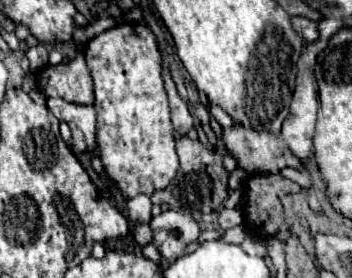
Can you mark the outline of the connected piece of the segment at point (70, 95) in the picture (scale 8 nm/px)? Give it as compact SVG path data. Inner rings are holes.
M78 53L70 63L48 65L38 75L38 89L46 97L62 97L70 103L80 103L80 105L94 103L92 77L82 53Z

